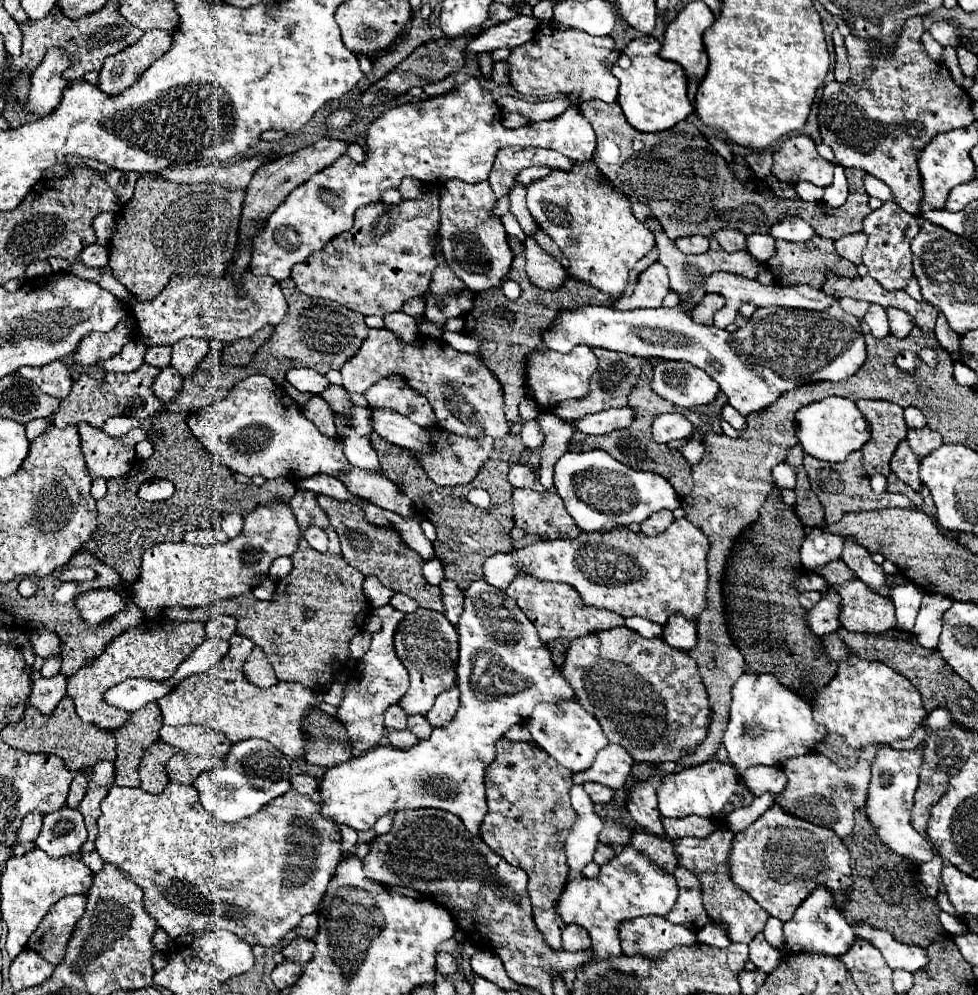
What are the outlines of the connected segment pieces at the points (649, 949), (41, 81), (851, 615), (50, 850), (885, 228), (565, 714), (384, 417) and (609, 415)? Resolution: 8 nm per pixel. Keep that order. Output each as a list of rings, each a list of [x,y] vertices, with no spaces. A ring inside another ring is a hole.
[[[648,915],[620,923],[618,937],[624,955],[640,955],[650,961],[660,959],[676,945],[696,945],[696,935],[684,925],[674,925],[664,917]]]
[[[50,49],[32,75],[32,87],[26,101],[26,113],[40,119],[48,117],[60,103],[66,81],[62,77],[68,65],[68,55],[62,49]]]
[[[860,579],[836,585],[842,593],[842,627],[856,633],[884,633],[896,627],[890,599],[870,591]]]
[[[62,807],[54,813],[44,815],[44,825],[34,845],[46,851],[50,857],[76,855],[86,837],[88,833],[82,813],[78,809]]]
[[[886,201],[880,209],[874,209],[864,219],[864,233],[868,235],[868,245],[864,249],[864,265],[868,267],[872,279],[876,279],[884,289],[904,289],[908,279],[912,277],[910,241],[916,237],[918,229],[918,217],[906,213],[896,201]]]
[[[560,701],[560,703],[540,703],[534,707],[530,719],[526,721],[534,743],[544,749],[550,757],[554,757],[562,767],[580,773],[592,767],[596,753],[608,745],[608,739],[600,727],[600,723],[582,709],[578,701]]]
[[[374,409],[372,423],[374,423],[374,431],[392,445],[398,445],[416,453],[428,453],[428,449],[434,447],[434,437],[430,429],[412,423],[402,413],[396,413],[390,409]]]
[[[620,407],[620,409],[608,409],[596,415],[582,417],[580,421],[574,421],[574,427],[588,435],[604,435],[616,429],[626,429],[634,419],[636,419],[636,411],[632,407]]]

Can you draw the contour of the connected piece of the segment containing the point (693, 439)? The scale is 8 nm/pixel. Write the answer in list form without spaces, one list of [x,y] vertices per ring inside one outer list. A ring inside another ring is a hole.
[[[690,435],[690,439],[688,439],[688,445],[686,447],[682,447],[680,449],[680,453],[684,455],[684,459],[690,463],[690,465],[694,465],[694,463],[698,463],[700,459],[702,459],[702,453],[704,453],[704,445],[702,445],[702,439],[700,439],[700,435]]]

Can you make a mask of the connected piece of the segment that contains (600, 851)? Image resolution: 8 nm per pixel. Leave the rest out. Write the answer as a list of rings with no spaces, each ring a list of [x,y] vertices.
[[[598,843],[596,853],[594,853],[594,863],[602,867],[602,865],[606,865],[606,863],[608,863],[608,861],[610,861],[614,855],[616,855],[616,853],[614,853],[614,849],[612,849],[612,847]]]

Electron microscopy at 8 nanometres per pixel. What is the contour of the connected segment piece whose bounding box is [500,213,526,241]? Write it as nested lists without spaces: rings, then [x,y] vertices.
[[[506,213],[500,219],[502,219],[502,225],[504,225],[508,235],[516,235],[516,237],[520,237],[520,241],[526,239],[526,233],[520,229],[520,225],[518,225],[518,221],[516,221],[516,217],[512,213]]]

